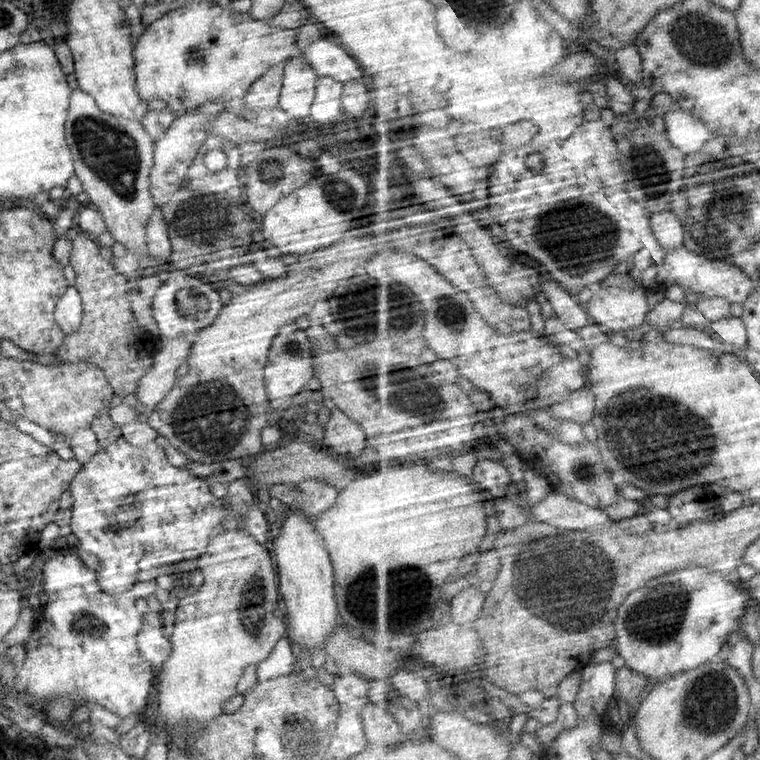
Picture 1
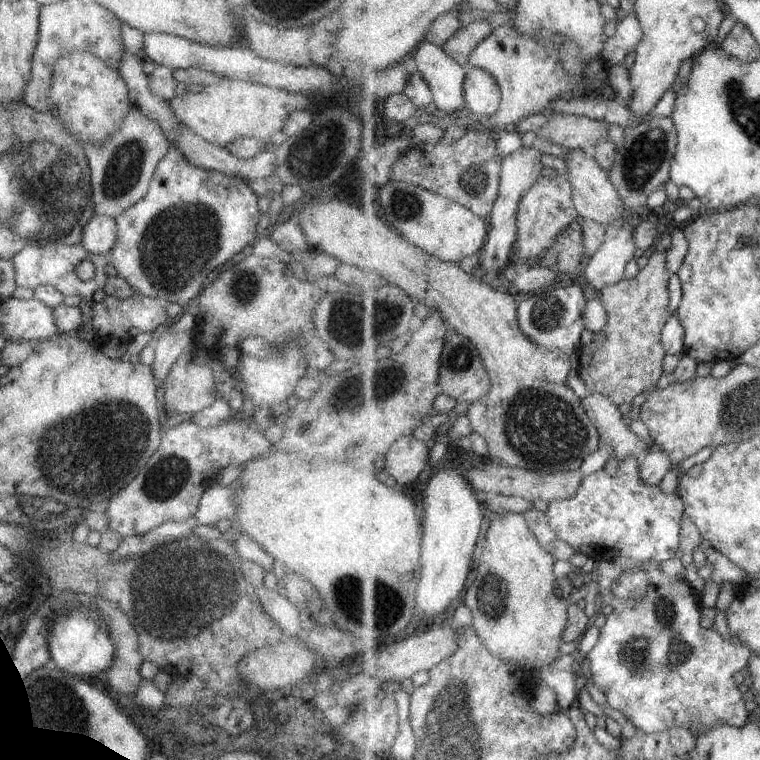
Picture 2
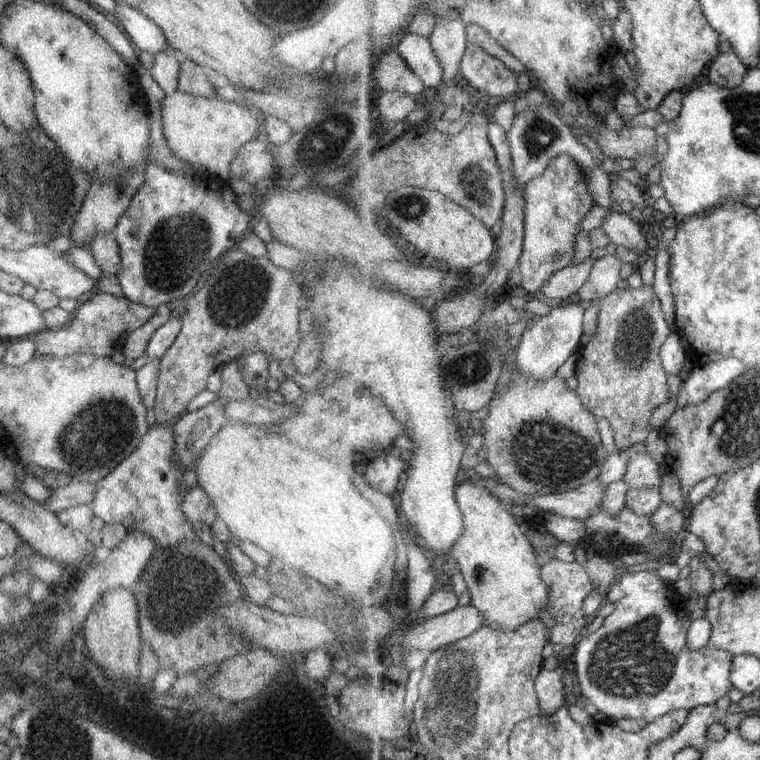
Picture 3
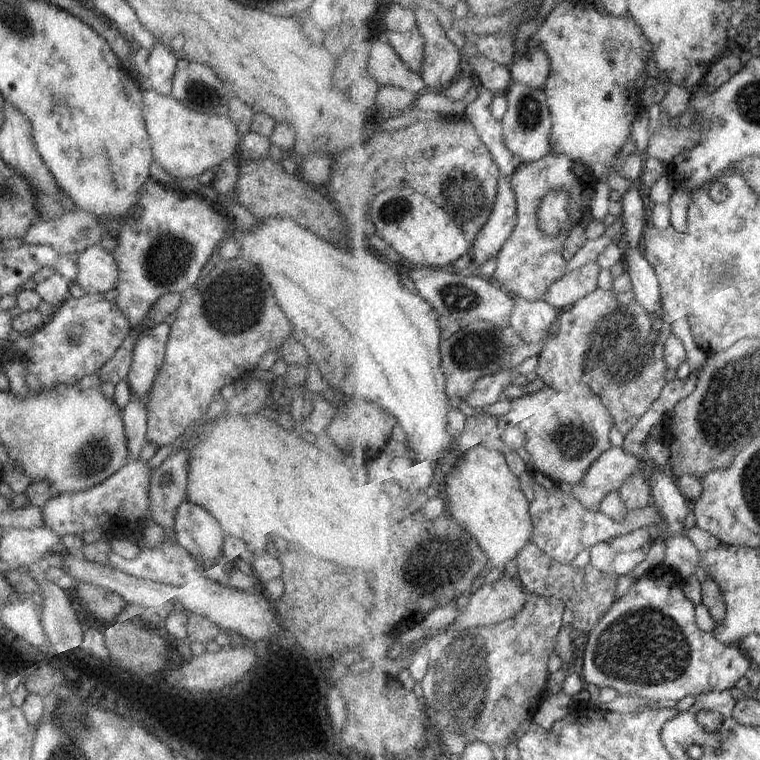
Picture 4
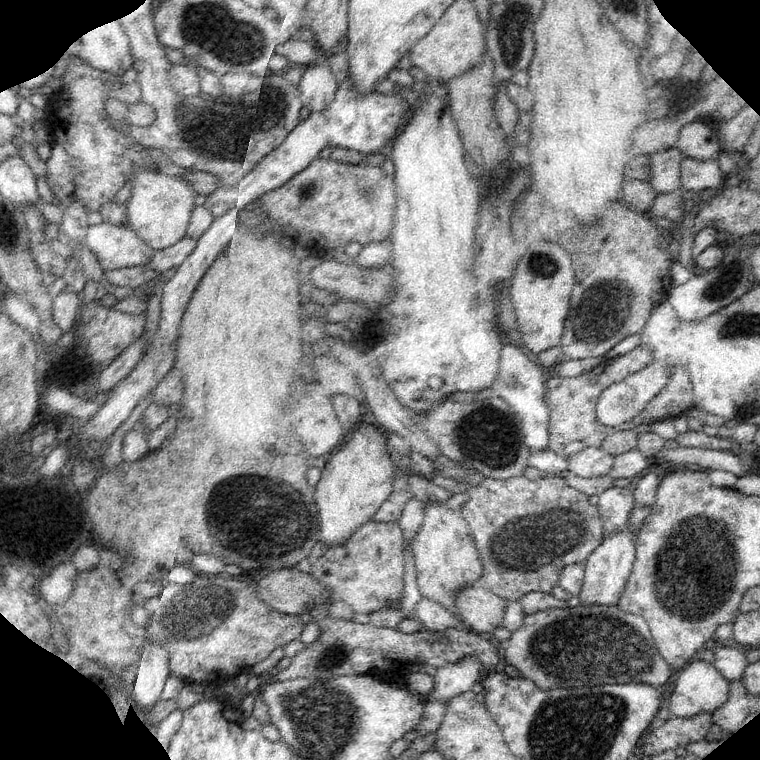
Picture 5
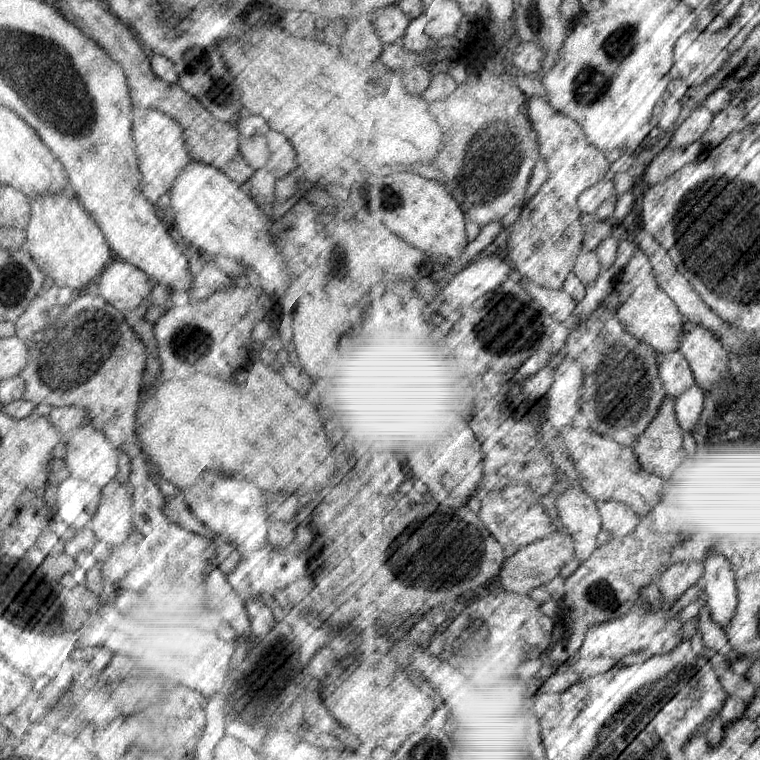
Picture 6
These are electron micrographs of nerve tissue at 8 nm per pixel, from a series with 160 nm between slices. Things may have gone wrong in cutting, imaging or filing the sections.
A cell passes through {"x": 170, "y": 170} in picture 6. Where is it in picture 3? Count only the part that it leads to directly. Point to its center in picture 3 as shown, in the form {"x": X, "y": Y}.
{"x": 201, "y": 131}

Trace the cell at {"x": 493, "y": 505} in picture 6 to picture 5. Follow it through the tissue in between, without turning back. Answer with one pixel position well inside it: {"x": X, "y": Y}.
{"x": 363, "y": 571}

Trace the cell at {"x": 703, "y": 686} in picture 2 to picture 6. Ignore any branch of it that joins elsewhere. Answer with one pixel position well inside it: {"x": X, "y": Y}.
{"x": 656, "y": 633}

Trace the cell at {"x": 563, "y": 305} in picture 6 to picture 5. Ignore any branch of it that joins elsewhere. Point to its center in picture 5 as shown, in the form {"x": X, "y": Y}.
{"x": 520, "y": 383}

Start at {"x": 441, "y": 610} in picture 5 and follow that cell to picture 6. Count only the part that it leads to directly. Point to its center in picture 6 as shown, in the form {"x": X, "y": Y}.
{"x": 620, "y": 521}

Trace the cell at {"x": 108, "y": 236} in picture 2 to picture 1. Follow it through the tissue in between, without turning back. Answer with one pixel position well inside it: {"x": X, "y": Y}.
{"x": 669, "y": 231}

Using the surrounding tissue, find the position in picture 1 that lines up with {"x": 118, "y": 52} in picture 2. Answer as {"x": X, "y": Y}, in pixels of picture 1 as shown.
{"x": 650, "y": 63}

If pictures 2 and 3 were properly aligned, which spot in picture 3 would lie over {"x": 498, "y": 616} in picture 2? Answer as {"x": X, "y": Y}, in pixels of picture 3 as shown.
{"x": 495, "y": 614}

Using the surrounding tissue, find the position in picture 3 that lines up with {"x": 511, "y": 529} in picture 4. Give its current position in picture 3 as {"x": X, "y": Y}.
{"x": 494, "y": 544}

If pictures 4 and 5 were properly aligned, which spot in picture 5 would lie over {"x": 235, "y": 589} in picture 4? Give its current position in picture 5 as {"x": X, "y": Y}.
{"x": 95, "y": 418}

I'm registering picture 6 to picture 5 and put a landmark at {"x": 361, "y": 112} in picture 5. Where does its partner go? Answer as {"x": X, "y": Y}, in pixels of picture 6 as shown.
{"x": 163, "y": 260}

